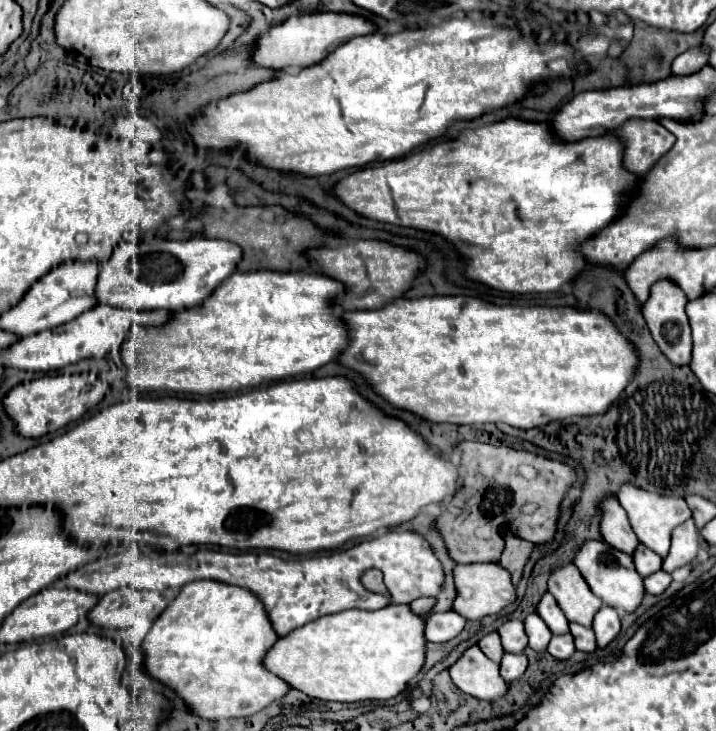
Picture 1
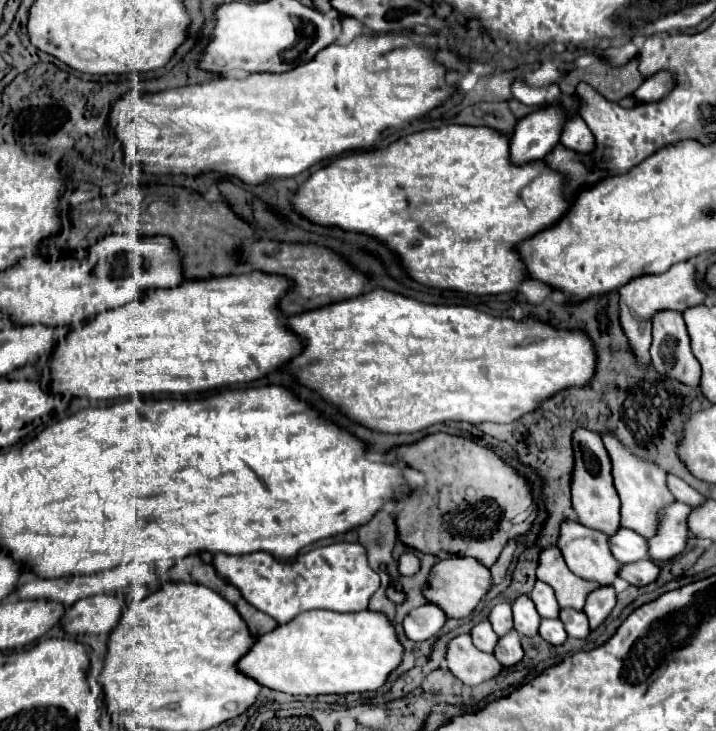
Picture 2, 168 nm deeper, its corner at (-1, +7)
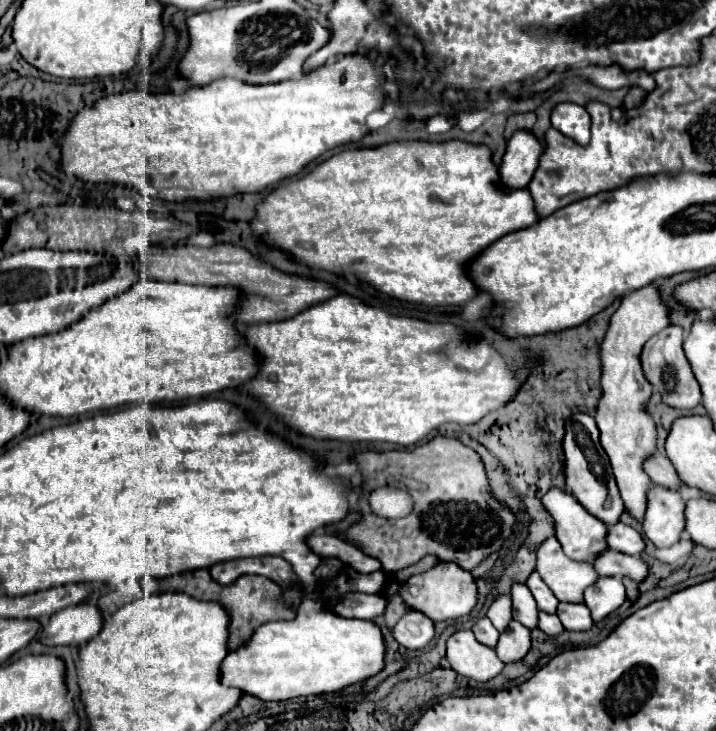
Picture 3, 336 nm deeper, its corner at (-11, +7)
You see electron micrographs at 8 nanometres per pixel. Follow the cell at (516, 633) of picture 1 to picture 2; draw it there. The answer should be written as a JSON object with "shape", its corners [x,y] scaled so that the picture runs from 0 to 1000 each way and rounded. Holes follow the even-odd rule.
{"shape":[[[701,824],[701,826],[693,826],[682,843],[684,854],[687,854],[687,862],[696,867],[696,870],[704,870],[709,862],[715,862],[715,834],[712,834],[712,826]]]}

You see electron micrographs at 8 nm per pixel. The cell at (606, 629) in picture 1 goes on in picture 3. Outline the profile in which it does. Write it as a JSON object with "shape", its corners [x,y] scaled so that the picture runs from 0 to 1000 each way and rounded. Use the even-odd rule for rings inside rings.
{"shape":[[[838,791],[821,810],[816,810],[816,826],[827,837],[827,848],[838,851],[872,824],[872,799],[863,791]]]}

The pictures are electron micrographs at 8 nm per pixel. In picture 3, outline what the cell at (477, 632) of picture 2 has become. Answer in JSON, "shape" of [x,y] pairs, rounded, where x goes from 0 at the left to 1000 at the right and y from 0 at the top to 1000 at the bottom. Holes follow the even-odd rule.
{"shape":[[[670,845],[662,856],[659,856],[659,865],[665,867],[665,876],[673,878],[676,884],[684,884],[690,886],[696,881],[696,870],[698,865],[687,856],[687,851],[682,845]]]}

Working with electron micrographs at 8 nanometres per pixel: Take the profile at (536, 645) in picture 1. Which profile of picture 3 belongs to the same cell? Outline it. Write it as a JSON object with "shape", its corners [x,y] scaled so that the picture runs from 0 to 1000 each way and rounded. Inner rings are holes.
{"shape":[[[732,799],[715,802],[715,829],[718,829],[718,848],[723,848],[737,862],[746,862],[751,856],[751,829],[743,818],[743,810]]]}

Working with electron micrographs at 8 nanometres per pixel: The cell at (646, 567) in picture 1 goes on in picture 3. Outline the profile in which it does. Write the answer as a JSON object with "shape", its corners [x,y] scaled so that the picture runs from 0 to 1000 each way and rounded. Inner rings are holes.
{"shape":[[[863,714],[858,720],[849,720],[849,747],[852,752],[869,755],[869,758],[894,761],[902,750],[902,741],[897,731],[891,731],[883,720]]]}

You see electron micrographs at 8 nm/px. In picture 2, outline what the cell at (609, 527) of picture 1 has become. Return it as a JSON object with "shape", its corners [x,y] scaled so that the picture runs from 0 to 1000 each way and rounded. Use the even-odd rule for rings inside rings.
{"shape":[[[804,585],[799,591],[799,616],[802,616],[802,646],[799,646],[799,695],[813,717],[821,722],[838,725],[849,733],[858,733],[866,722],[866,684],[852,648],[852,627],[841,607],[838,594],[818,585]]]}

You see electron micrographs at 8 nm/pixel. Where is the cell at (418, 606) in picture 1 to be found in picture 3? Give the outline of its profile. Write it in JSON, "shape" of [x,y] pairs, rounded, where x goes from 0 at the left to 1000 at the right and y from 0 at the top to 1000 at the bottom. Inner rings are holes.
{"shape":[[[486,815],[475,832],[469,832],[469,840],[486,843],[486,845],[506,845],[520,848],[525,843],[534,843],[545,818],[542,815]]]}

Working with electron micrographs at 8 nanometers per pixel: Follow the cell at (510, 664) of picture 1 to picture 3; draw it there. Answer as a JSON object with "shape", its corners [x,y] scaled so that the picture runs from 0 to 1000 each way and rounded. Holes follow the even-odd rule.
{"shape":[[[715,848],[709,859],[698,867],[693,892],[704,908],[729,903],[740,889],[740,862],[732,859],[726,851]]]}

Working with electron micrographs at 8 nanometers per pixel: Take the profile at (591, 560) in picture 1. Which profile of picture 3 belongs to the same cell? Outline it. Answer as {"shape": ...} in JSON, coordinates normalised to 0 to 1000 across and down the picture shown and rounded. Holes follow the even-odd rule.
{"shape":[[[771,668],[760,681],[760,695],[774,706],[777,711],[777,736],[788,750],[788,758],[804,769],[830,769],[841,755],[849,752],[849,722],[844,714],[838,714],[832,706],[821,703],[816,698],[816,692],[796,676],[796,673],[785,673],[779,668]]]}

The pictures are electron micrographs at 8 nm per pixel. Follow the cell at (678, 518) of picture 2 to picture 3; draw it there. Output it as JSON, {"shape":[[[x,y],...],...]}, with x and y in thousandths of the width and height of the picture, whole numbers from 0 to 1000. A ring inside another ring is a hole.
{"shape":[[[911,665],[905,673],[905,700],[899,706],[899,733],[919,750],[941,747],[950,741],[958,722],[955,706],[958,687],[950,673]]]}

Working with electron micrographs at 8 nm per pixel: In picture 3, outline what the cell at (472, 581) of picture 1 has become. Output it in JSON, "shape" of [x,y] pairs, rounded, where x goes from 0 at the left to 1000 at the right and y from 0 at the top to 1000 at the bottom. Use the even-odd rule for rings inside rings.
{"shape":[[[612,769],[606,777],[601,777],[598,782],[592,785],[584,785],[584,788],[575,788],[570,793],[570,802],[561,807],[561,802],[550,793],[545,793],[536,815],[550,815],[553,810],[561,810],[564,821],[578,832],[578,834],[587,834],[598,843],[603,843],[609,851],[615,848],[634,848],[634,845],[642,845],[642,843],[651,843],[659,837],[659,832],[665,829],[668,824],[668,802],[665,802],[665,791],[654,782],[654,780],[645,780],[640,772],[634,769]]]}

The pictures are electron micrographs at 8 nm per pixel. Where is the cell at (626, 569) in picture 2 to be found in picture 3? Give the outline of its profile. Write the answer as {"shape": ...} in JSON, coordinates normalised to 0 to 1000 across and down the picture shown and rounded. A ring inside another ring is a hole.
{"shape":[[[844,755],[844,761],[832,763],[830,772],[838,788],[858,788],[858,791],[880,791],[885,796],[899,796],[905,791],[908,774],[894,761],[877,761],[869,755]]]}

